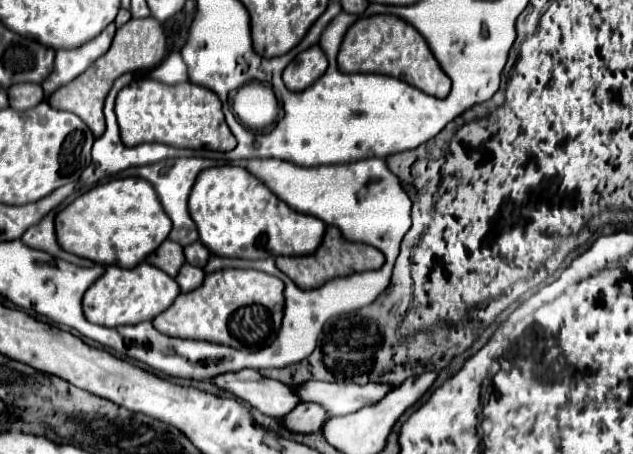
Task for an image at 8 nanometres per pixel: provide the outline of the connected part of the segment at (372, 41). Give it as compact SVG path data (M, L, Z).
M376 14L376 16L362 16L358 18L346 32L344 42L338 54L338 68L342 72L374 72L374 74L388 74L416 86L418 90L446 98L450 94L450 78L440 68L438 60L434 58L432 50L428 48L422 34L408 24L406 20L390 14Z

